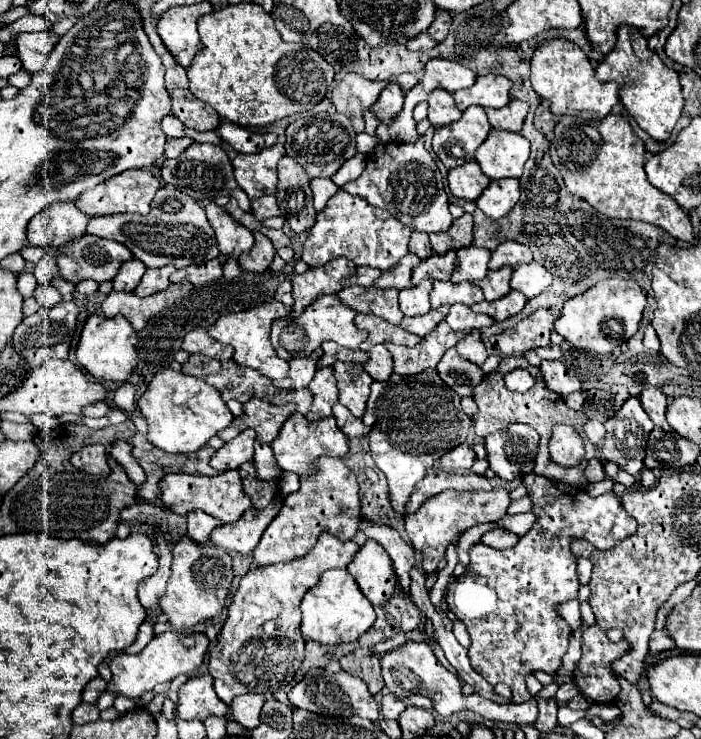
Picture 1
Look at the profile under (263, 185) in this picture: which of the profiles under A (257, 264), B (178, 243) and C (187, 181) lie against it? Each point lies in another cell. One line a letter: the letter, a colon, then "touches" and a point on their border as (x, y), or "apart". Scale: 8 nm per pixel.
A: apart
B: apart
C: touches (236, 180)

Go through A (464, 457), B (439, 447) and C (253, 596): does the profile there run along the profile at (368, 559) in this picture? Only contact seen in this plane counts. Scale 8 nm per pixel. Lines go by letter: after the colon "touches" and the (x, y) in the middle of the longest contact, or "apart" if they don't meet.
A: apart
B: apart
C: touches (352, 558)

